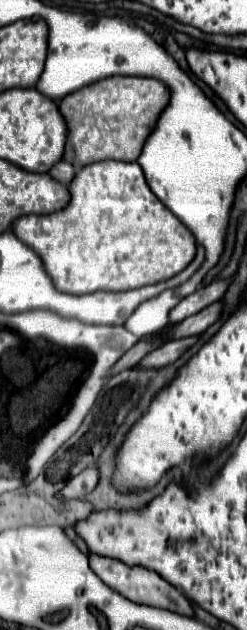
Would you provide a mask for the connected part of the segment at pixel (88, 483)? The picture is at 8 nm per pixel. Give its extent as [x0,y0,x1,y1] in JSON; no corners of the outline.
[60,468,98,500]

